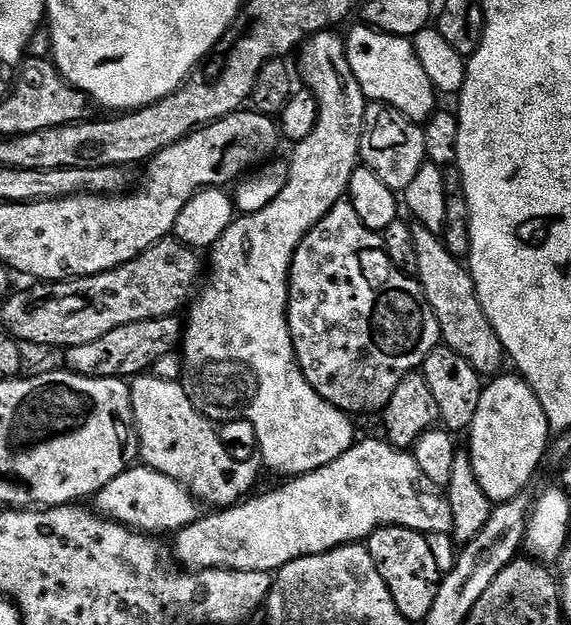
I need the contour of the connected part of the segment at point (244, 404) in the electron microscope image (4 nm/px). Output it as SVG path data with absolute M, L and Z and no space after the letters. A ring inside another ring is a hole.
M335 31L314 33L312 37L308 37L303 42L301 52L298 54L298 57L300 57L299 69L297 65L297 73L301 78L302 84L304 81L307 84L304 86L317 99L317 107L319 108L317 123L313 127L313 131L309 131L307 138L294 146L295 154L289 157L287 185L281 191L281 195L277 195L277 199L273 199L273 203L269 203L269 207L265 207L261 211L236 216L235 221L225 231L225 235L221 235L221 239L217 239L217 243L211 246L209 250L209 256L211 256L211 265L209 261L209 277L211 273L211 282L208 285L206 282L198 290L197 296L194 298L193 304L189 309L191 322L189 320L186 322L185 332L181 342L181 356L183 359L181 384L183 390L189 395L193 407L197 407L197 411L201 411L201 415L205 415L208 419L216 423L222 423L222 421L251 421L252 427L255 428L255 437L259 440L260 455L258 454L258 456L261 458L262 464L266 468L268 465L275 473L284 473L282 476L287 479L302 477L304 473L312 473L329 463L333 463L338 457L345 455L345 451L349 451L357 440L355 425L351 422L354 420L348 414L344 413L342 409L333 407L328 401L321 399L321 395L317 395L315 388L305 379L305 375L299 366L299 361L295 358L295 348L293 347L293 339L291 338L289 323L287 322L287 280L291 277L293 255L297 251L301 239L305 239L305 235L309 235L312 227L321 219L325 219L325 215L329 215L329 211L338 201L344 200L345 194L351 188L353 171L361 161L359 148L361 147L361 135L363 134L363 124L365 123L365 111L369 102L366 95L361 91L361 83L357 83L357 75L353 75L353 67L349 67L346 40L342 36L338 37L337 34L338 32Z

